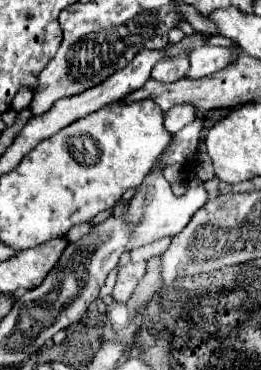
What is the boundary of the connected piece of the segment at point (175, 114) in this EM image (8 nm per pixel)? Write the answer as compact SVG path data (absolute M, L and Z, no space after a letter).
M179 104L179 106L165 112L163 126L167 132L175 134L179 128L189 124L193 118L195 118L195 108L191 108L191 104Z

